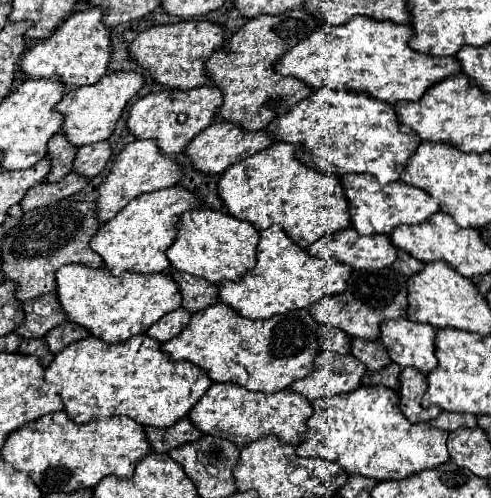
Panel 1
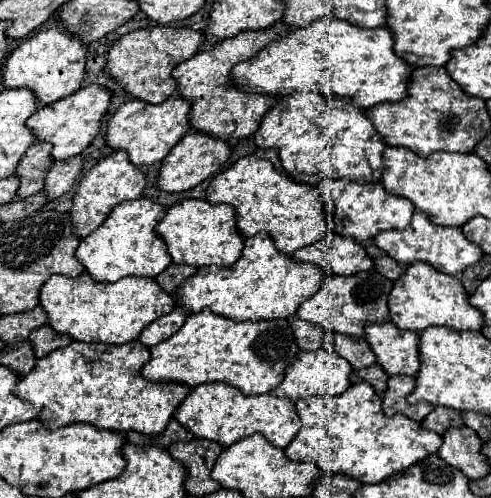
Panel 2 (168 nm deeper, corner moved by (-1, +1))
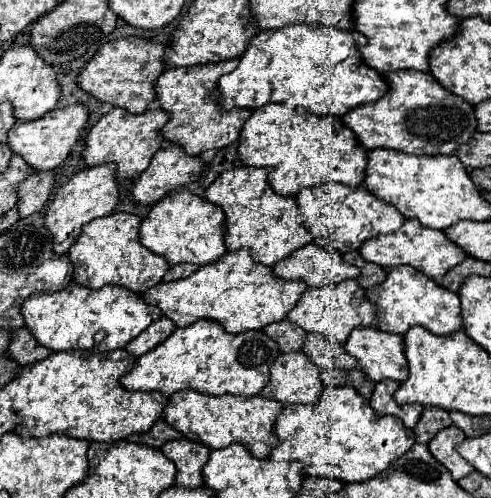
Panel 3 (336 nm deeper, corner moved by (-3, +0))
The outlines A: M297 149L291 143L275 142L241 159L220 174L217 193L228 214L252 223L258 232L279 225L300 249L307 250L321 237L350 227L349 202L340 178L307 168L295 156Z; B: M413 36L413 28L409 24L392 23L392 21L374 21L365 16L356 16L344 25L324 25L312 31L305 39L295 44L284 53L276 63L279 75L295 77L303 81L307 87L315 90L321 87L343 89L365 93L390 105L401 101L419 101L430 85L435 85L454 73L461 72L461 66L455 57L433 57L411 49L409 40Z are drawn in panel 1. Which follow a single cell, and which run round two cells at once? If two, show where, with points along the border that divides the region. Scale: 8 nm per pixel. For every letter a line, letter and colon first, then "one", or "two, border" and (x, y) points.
A: one
B: one

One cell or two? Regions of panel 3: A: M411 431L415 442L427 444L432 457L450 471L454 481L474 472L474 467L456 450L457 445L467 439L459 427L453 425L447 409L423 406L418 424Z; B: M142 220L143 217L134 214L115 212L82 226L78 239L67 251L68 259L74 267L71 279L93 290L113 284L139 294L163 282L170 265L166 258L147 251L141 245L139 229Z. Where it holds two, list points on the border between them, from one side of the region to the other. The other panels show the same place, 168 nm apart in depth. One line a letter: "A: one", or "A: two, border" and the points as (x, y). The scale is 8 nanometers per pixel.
A: two, border (452, 425), (450, 424), (440, 429), (426, 443)
B: one

